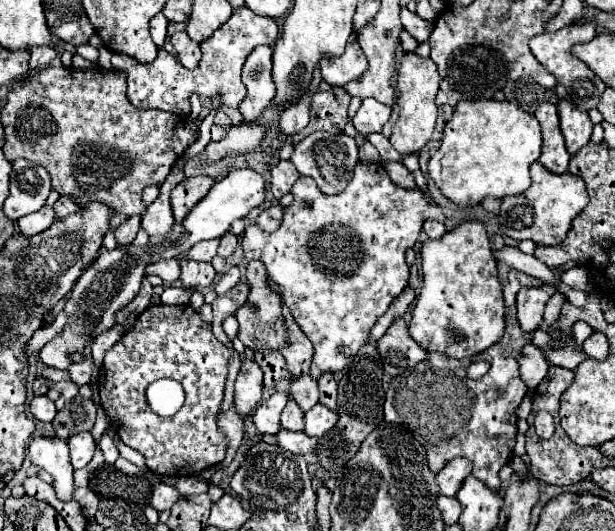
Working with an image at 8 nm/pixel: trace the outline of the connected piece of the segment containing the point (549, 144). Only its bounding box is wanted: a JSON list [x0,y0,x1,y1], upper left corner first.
[534,103,570,173]

